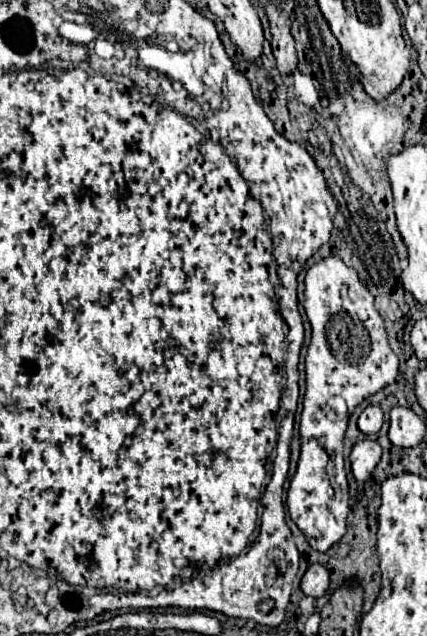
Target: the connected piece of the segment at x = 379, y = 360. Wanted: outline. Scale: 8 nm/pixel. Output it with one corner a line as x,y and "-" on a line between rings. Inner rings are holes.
328,256
326,260
314,264
306,272
304,280
304,310
312,326
312,338
306,352
306,394
304,410
300,416
300,458
296,474
290,480
286,506
294,524
304,532
308,544
314,550
326,552
346,534
346,516
348,516
348,482
344,472
342,440
348,426
348,418
354,408
368,396
376,394
384,386
392,384
398,376
398,358
392,352
384,328
384,320
374,308
374,298
368,288
358,280
356,270
346,266
342,258

